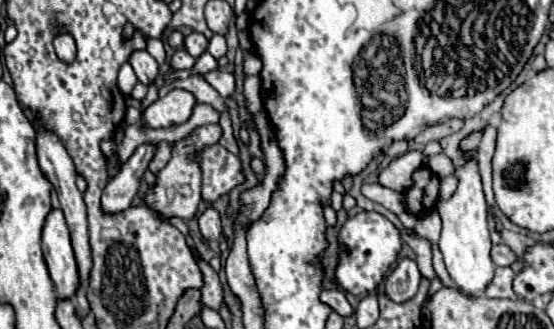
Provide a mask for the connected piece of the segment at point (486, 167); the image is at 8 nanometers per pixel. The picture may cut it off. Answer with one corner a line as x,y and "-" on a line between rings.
488,127
481,139
478,149
478,166
482,180
483,191
489,207
495,206
492,181
492,158
495,153
497,130

